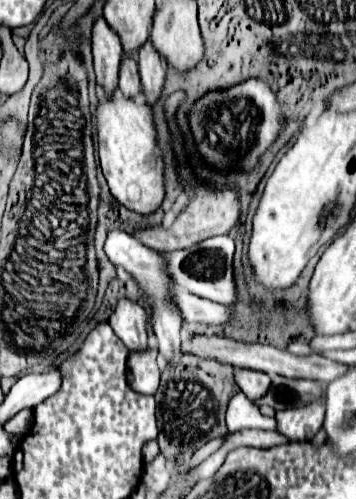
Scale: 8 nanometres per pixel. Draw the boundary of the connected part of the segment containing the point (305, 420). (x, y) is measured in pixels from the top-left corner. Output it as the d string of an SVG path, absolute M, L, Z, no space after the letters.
M321 400L305 408L277 412L275 414L277 432L287 436L289 442L309 442L321 430L323 416L325 416L325 406L321 404Z

